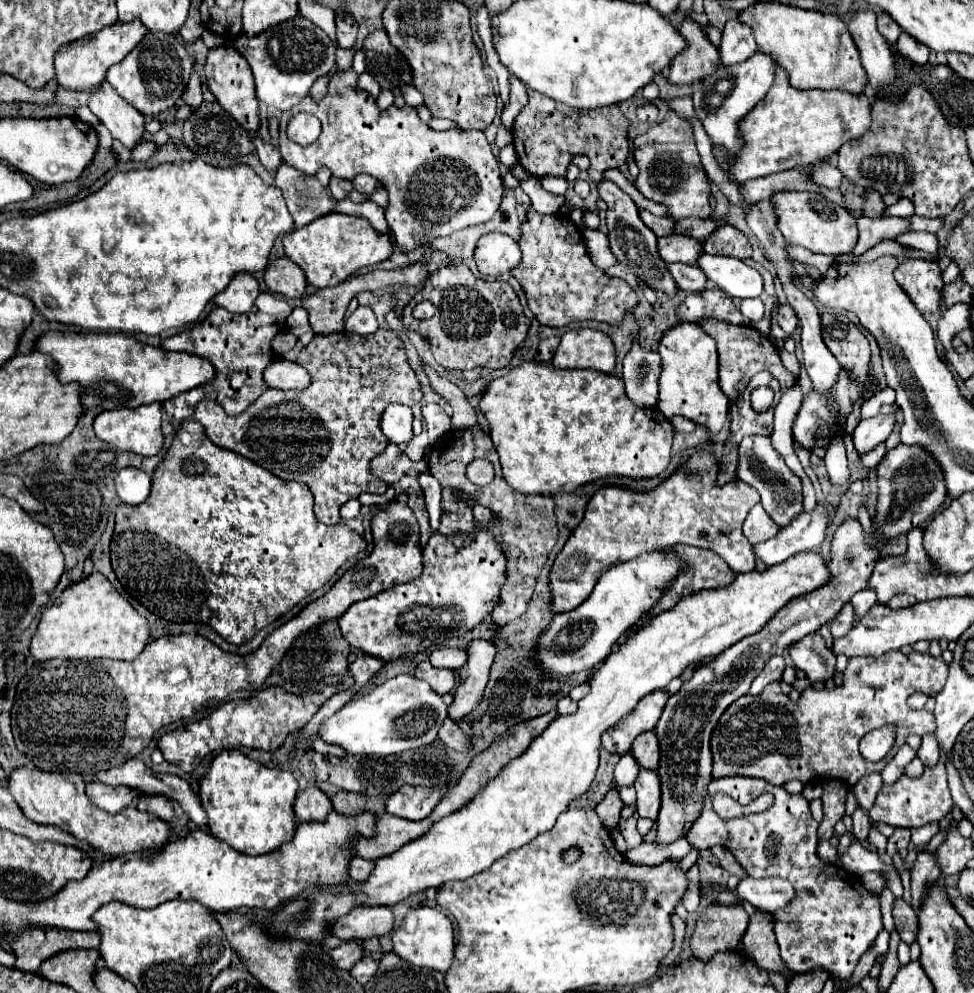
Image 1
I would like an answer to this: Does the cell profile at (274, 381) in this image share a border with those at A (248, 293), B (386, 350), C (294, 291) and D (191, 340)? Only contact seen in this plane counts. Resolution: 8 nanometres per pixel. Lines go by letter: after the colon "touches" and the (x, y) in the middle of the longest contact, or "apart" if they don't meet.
A: apart
B: touches (296, 389)
C: apart
D: touches (263, 373)

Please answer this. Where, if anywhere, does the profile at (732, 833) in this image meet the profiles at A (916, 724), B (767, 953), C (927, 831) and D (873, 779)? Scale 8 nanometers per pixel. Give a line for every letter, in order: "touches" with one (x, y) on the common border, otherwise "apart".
A: touches (776, 785)
B: touches (778, 946)
C: apart
D: apart

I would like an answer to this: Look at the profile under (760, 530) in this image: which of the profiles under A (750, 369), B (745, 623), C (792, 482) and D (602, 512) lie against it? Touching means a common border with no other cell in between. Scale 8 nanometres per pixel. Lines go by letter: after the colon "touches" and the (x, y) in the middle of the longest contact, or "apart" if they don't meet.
A: apart
B: apart
C: touches (770, 516)
D: touches (743, 521)

